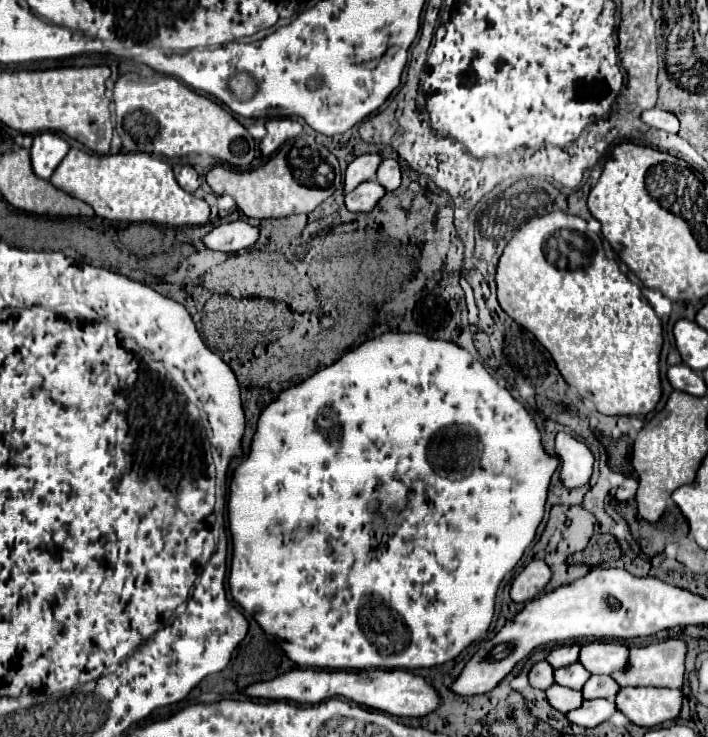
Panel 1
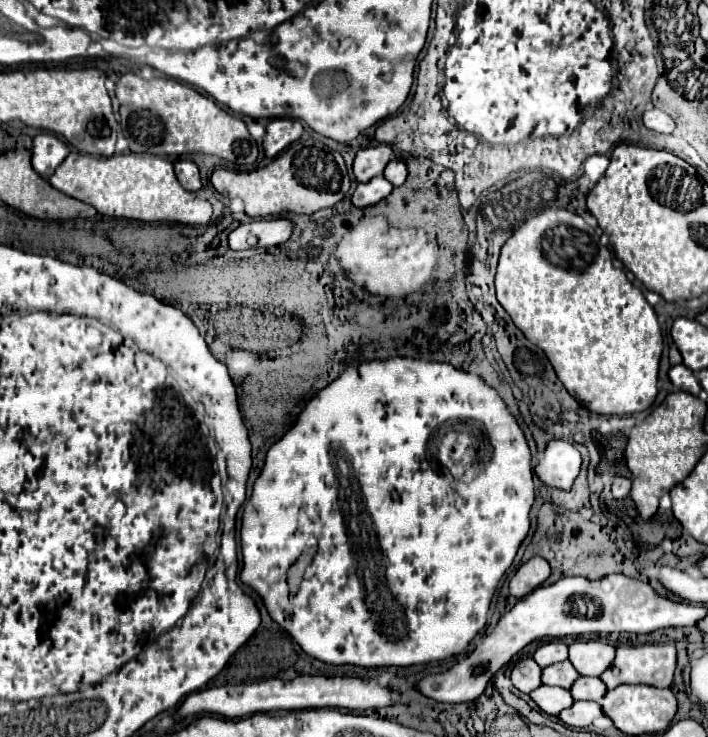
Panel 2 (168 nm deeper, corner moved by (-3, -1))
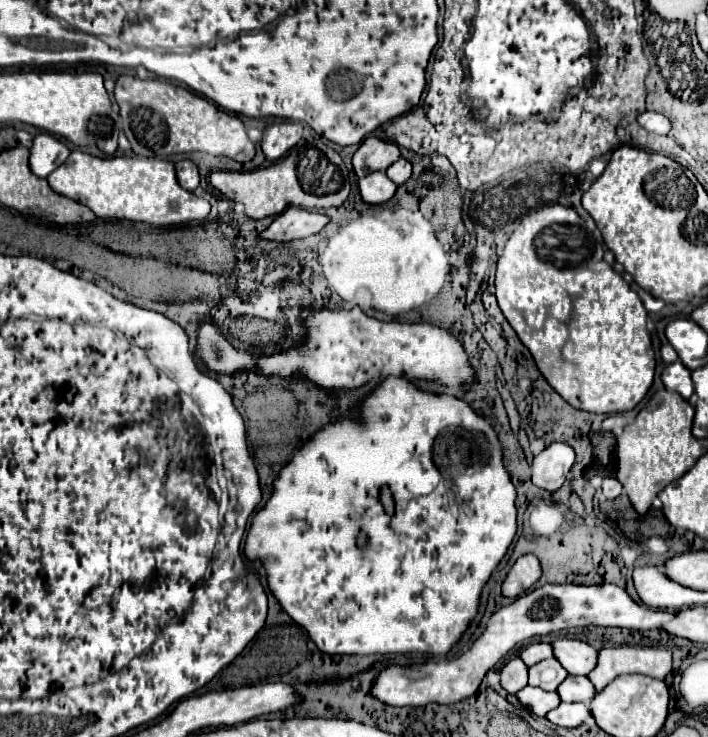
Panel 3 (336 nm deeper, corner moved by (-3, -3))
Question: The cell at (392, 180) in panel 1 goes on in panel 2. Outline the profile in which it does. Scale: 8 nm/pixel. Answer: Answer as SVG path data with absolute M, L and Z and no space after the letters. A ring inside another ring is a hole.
M391 159L391 161L387 163L383 175L385 175L385 179L387 179L391 185L395 185L395 187L403 185L403 183L405 183L405 177L407 177L405 163L403 163L401 159Z

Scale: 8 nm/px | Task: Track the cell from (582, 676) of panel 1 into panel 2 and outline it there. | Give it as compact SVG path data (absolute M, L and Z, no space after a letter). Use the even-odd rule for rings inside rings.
M569 661L555 663L553 667L543 669L543 683L545 685L557 685L563 689L571 689L571 683L575 683L575 679L579 679L579 677L581 675L575 671L575 667L571 667Z

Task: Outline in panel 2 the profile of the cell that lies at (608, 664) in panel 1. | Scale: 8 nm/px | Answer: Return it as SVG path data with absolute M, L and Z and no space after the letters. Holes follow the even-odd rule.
M575 641L569 645L569 661L581 675L601 675L611 667L615 647L603 641Z

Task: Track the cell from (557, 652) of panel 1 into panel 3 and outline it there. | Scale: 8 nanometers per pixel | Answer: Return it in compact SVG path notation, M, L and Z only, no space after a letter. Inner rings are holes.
M531 643L519 653L519 657L523 659L523 663L527 667L531 667L531 665L535 665L547 657L553 657L553 651L551 651L549 643Z

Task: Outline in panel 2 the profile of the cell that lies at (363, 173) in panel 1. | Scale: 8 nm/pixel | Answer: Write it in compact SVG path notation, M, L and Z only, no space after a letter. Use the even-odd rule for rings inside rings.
M377 145L377 147L367 147L355 155L353 163L353 173L359 183L367 183L369 179L377 177L383 173L387 161L391 159L391 147L387 145Z

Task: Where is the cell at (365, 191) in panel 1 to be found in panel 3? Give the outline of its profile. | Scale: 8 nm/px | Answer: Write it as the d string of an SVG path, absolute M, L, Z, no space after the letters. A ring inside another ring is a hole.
M375 171L363 179L359 179L359 191L365 203L371 205L379 205L389 201L395 195L397 185L383 173L383 171Z

